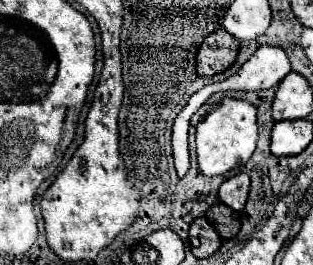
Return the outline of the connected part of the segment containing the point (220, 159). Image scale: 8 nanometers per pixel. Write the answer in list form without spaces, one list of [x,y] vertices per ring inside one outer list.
[[[223,99],[197,125],[197,163],[203,175],[225,175],[233,167],[247,163],[257,145],[257,109],[249,101]]]

